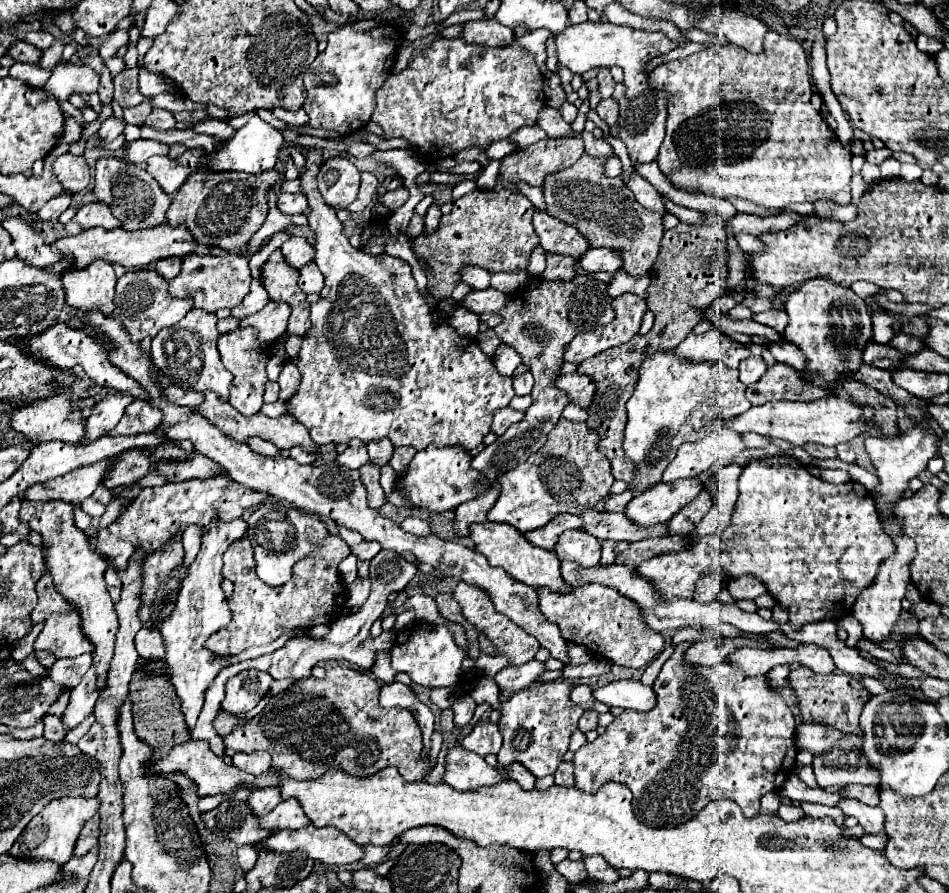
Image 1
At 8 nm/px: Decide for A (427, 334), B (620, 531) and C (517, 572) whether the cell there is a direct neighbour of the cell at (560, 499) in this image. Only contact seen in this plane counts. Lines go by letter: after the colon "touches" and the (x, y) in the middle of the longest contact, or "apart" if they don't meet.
A: apart
B: touches (585, 506)
C: touches (506, 523)

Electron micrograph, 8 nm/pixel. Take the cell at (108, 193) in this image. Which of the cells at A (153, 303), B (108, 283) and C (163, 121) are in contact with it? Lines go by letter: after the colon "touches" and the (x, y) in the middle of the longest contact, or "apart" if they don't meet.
A: apart
B: apart
C: apart

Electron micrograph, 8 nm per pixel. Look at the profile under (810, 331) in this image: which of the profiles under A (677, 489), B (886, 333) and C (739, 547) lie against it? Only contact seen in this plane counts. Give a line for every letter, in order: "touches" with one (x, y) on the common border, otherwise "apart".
A: apart
B: touches (872, 327)
C: apart

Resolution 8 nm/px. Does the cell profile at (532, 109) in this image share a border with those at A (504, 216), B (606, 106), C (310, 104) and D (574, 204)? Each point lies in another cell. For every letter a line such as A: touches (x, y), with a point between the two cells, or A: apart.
A: apart
B: apart
C: touches (375, 98)
D: apart

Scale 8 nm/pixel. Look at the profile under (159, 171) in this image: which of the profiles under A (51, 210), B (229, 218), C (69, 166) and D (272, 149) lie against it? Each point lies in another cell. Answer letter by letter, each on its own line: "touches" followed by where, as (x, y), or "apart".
A: apart
B: touches (185, 180)
C: apart
D: touches (197, 146)

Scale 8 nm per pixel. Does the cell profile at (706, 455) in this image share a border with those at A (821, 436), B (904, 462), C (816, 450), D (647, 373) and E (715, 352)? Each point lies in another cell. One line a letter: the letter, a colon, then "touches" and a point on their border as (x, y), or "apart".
A: touches (736, 431)
B: apart
C: apart
D: touches (675, 456)
E: apart

